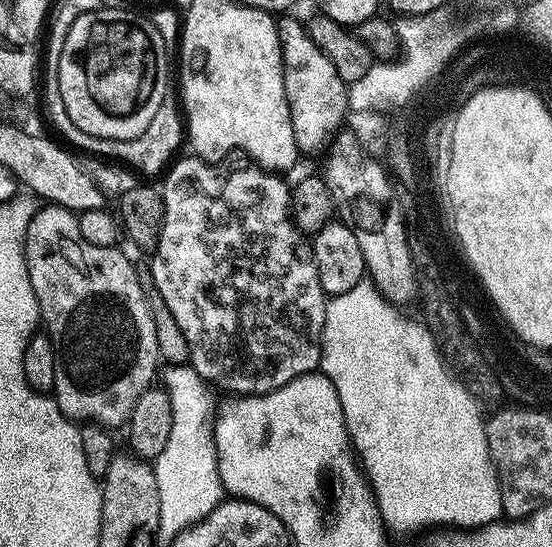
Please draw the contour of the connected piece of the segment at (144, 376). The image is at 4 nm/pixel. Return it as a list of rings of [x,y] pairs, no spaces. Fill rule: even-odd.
[[[49,202],[41,206],[28,222],[24,251],[40,320],[46,323],[45,335],[54,344],[56,378],[52,395],[71,420],[95,421],[114,430],[117,424],[129,421],[140,394],[155,383],[154,371],[160,365],[156,322],[152,322],[152,310],[148,310],[135,261],[128,259],[121,247],[105,248],[84,242],[78,217],[70,209]]]

